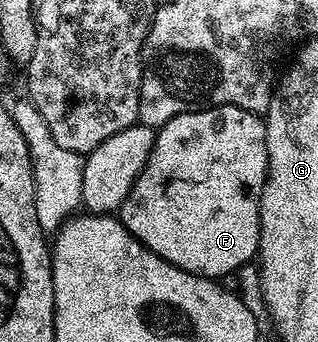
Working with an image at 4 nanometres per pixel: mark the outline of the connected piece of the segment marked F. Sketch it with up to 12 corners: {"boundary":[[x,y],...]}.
{"boundary":[[181,113],[116,216],[197,277],[257,258],[266,122]]}

